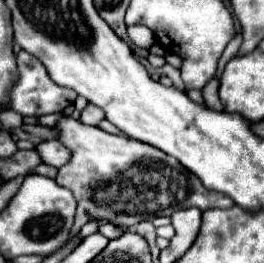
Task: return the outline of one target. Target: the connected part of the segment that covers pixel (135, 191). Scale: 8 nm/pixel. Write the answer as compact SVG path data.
M65 115L55 127L61 131L59 141L73 151L71 161L59 169L55 181L63 187L69 187L77 199L77 217L73 225L75 235L91 219L111 221L115 225L123 223L131 227L149 217L171 215L173 211L187 207L205 211L215 207L229 209L235 205L231 197L207 189L185 167L181 171L181 163L157 147L129 139L127 135L105 133L99 127L83 125Z

